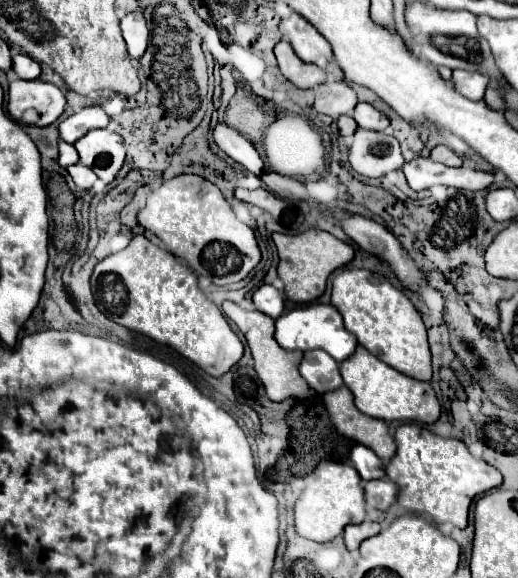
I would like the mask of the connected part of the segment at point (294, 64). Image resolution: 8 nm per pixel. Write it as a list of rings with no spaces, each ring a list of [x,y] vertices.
[[[279,41],[275,45],[275,57],[279,61],[281,73],[299,89],[311,89],[319,83],[325,83],[325,71],[317,65],[301,61],[287,41]]]

